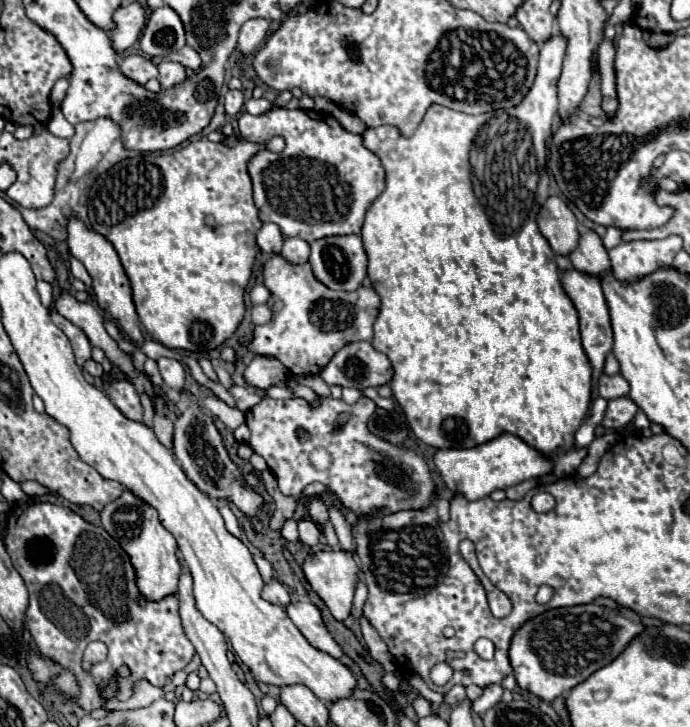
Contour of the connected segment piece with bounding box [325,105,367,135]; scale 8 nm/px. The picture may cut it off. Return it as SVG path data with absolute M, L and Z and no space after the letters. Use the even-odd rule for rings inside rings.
M329 107L329 109L325 109L325 111L329 111L337 121L339 121L339 125L345 129L345 131L349 131L349 133L363 133L365 129L367 129L367 125L357 117L357 115L353 115L353 113L349 113L349 111L345 111L345 109L341 109L341 107Z

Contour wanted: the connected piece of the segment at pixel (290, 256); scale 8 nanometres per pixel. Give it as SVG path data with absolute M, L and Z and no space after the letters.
M289 237L283 243L281 255L289 261L289 263L307 263L309 259L309 243L299 239L299 237Z

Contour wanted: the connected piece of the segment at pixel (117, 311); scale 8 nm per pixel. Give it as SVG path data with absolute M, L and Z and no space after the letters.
M71 215L69 223L67 223L67 245L73 257L77 257L87 273L93 279L93 295L95 301L101 309L105 309L105 313L109 313L113 319L117 317L117 321L121 323L121 331L125 333L125 337L133 343L143 343L143 335L141 335L141 327L137 323L137 313L135 313L135 305L133 305L133 297L131 297L131 285L129 279L125 277L123 265L117 257L117 251L113 249L113 245L97 231L93 231L91 227L87 227L79 217Z

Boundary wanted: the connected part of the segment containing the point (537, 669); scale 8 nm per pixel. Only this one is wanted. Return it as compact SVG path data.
M595 603L589 605L575 605L575 607L559 607L559 609L549 609L529 621L525 621L513 635L511 645L509 645L509 661L513 667L513 675L517 679L517 685L533 695L537 695L543 701L553 701L555 697L567 693L585 677L595 673L601 665L607 665L613 661L625 645L645 629L639 621L639 615L631 609L607 609Z

